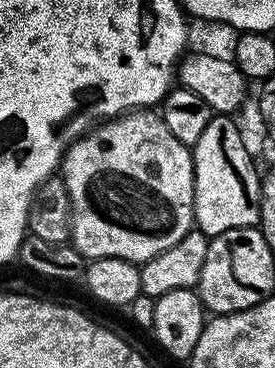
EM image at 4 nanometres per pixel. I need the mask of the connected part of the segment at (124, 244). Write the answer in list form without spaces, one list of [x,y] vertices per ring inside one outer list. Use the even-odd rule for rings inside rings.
[[[128,111],[84,133],[68,147],[61,166],[63,185],[71,200],[70,244],[73,248],[84,259],[116,257],[142,263],[185,239],[195,225],[195,164],[191,154],[188,146],[173,139],[162,116],[155,111]]]

